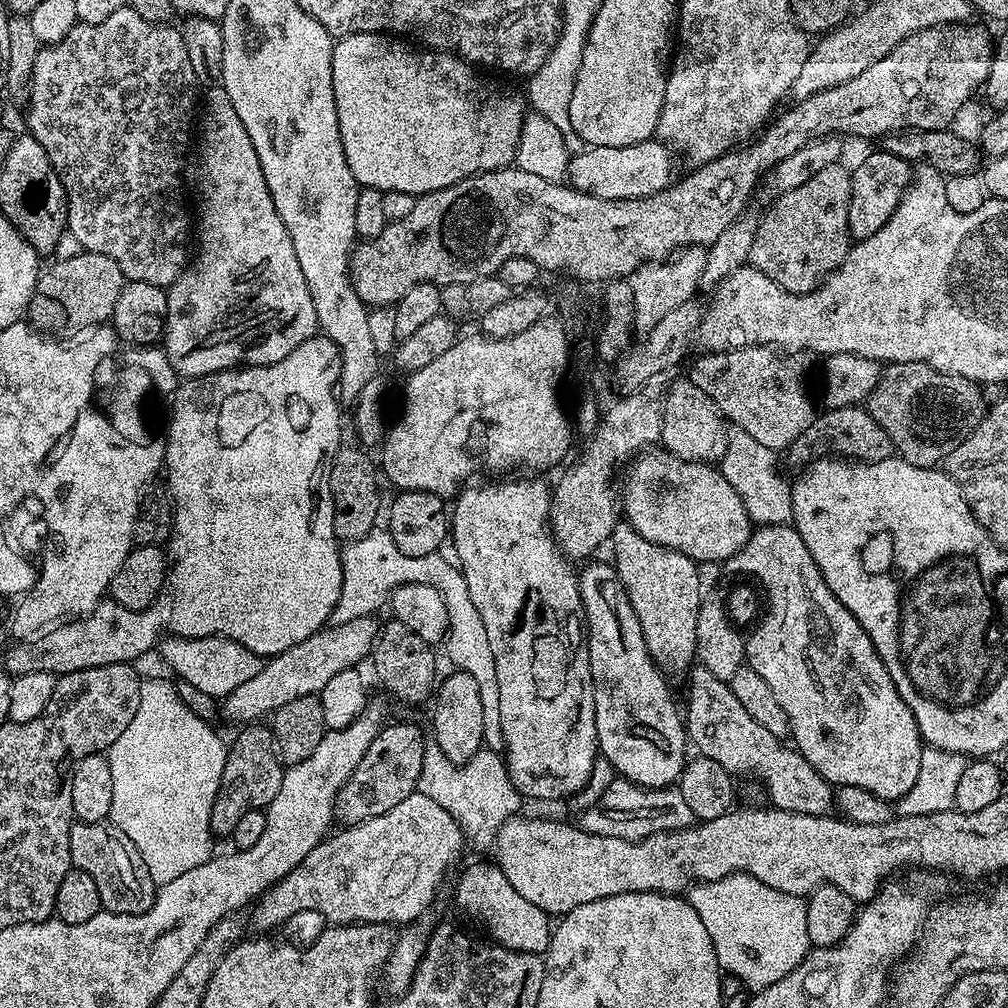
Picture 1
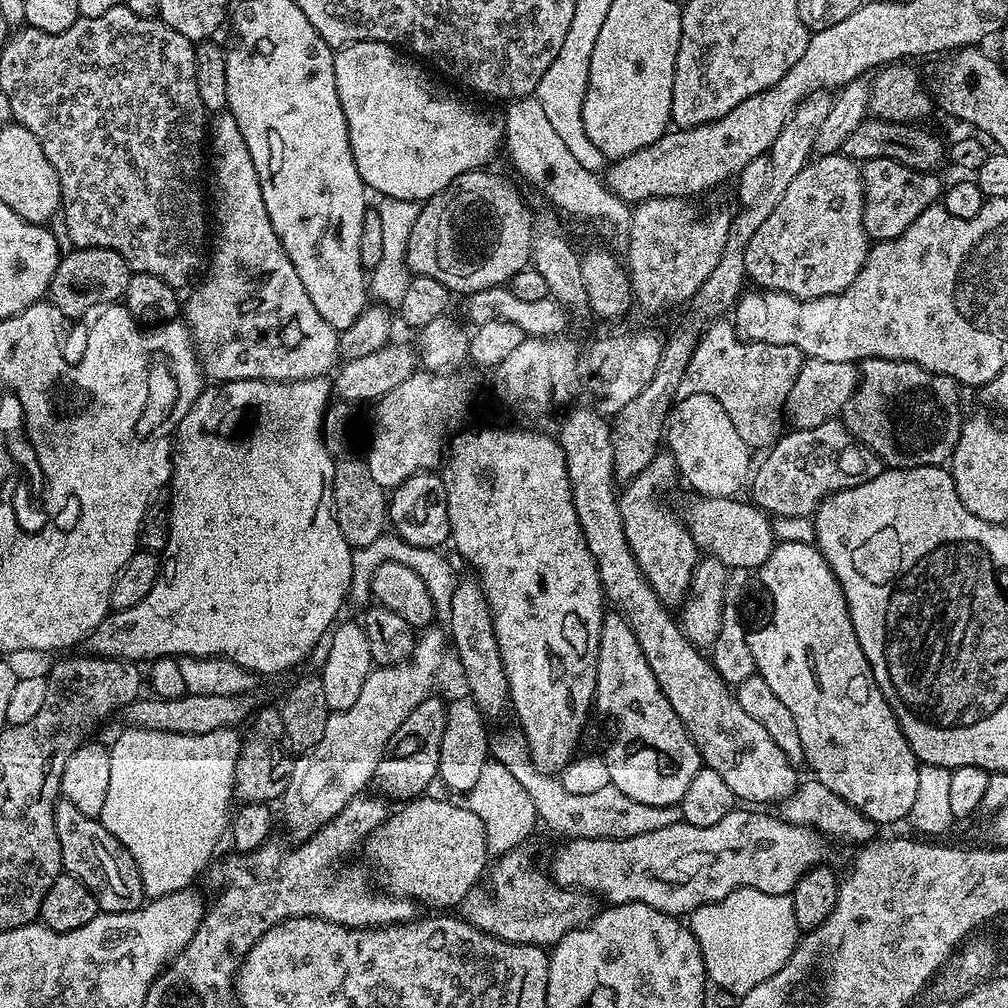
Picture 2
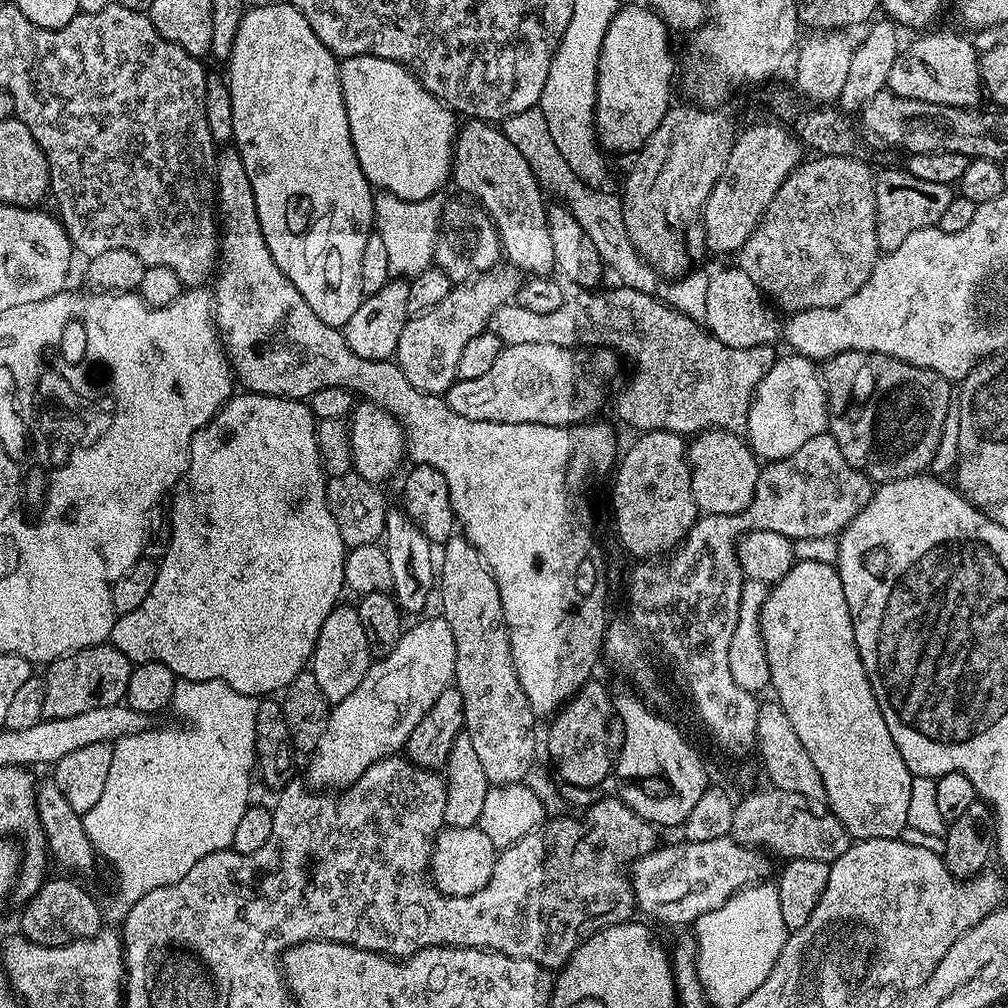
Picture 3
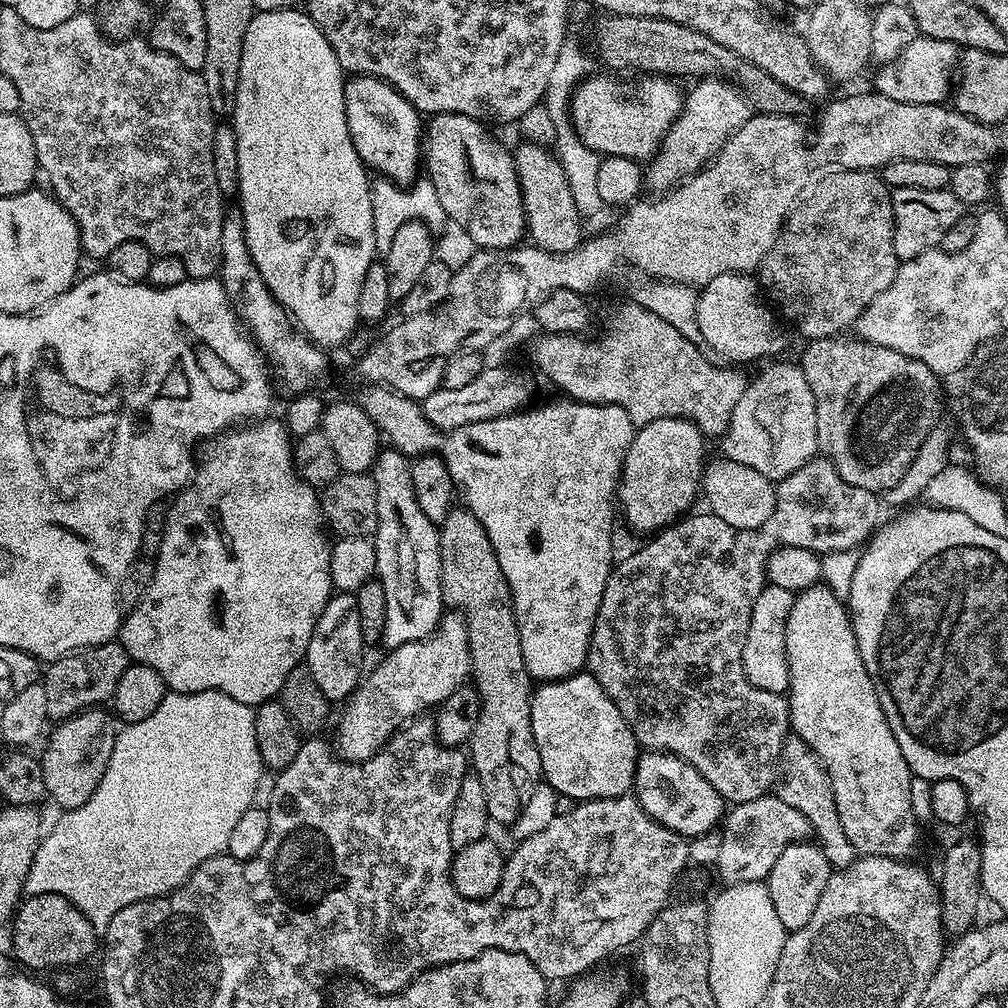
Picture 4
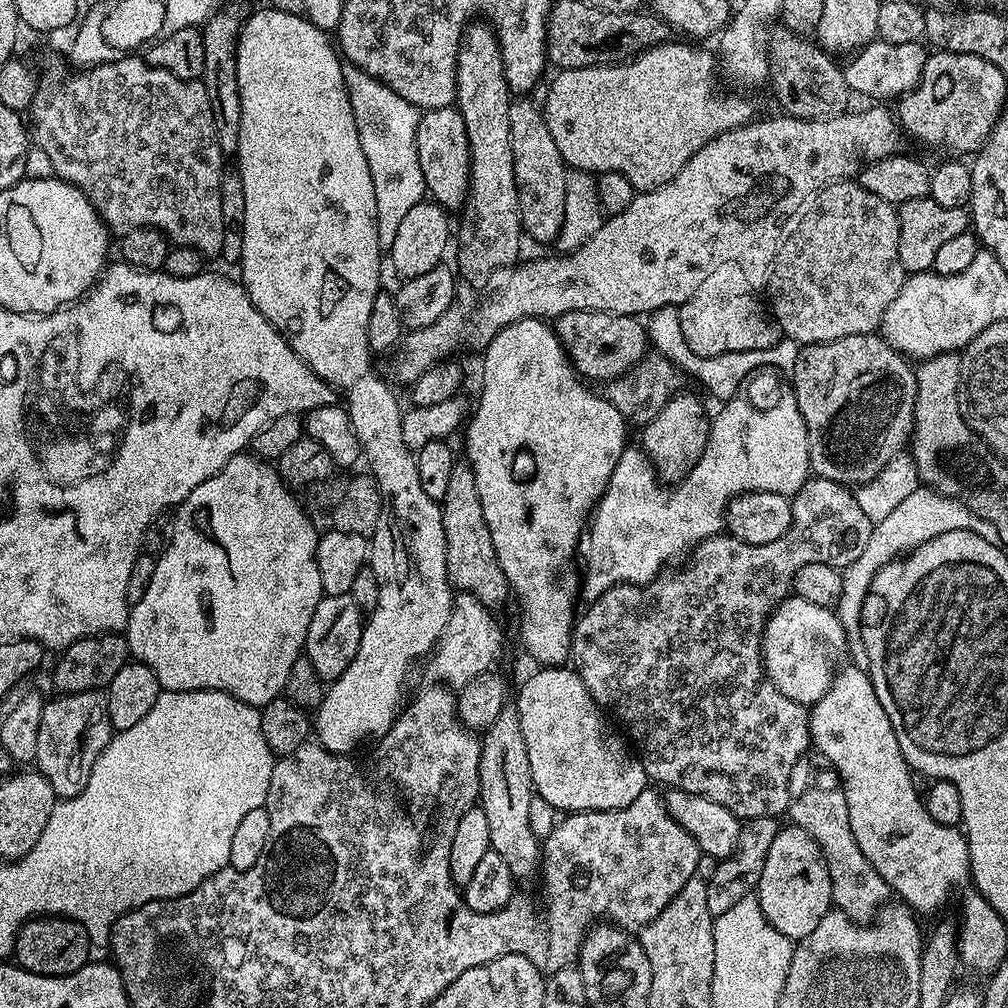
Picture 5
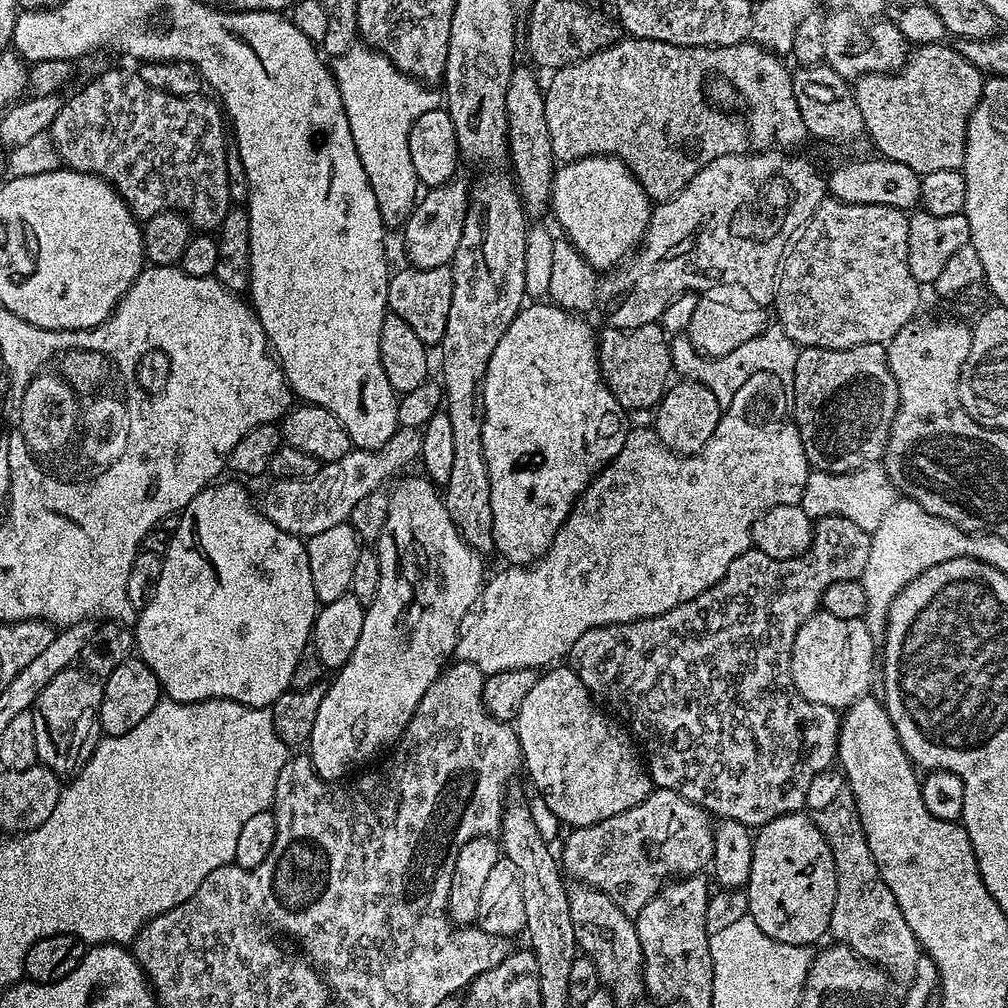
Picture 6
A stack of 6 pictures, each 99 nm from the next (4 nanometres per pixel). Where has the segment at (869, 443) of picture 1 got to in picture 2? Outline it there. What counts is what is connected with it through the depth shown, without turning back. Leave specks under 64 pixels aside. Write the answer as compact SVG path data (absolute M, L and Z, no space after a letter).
M840 418L822 422L822 426L785 431L763 456L760 469L758 464L750 476L750 500L772 518L811 517L824 497L862 486L862 482L878 478L878 474L886 468L880 457L860 443Z

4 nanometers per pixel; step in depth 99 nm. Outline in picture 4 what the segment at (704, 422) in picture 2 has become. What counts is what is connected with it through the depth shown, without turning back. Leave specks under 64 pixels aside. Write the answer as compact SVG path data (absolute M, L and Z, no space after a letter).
M719 458L707 465L702 477L702 500L708 503L707 511L722 518L733 530L754 530L760 528L774 514L776 484L767 480L758 470L742 466L727 458Z

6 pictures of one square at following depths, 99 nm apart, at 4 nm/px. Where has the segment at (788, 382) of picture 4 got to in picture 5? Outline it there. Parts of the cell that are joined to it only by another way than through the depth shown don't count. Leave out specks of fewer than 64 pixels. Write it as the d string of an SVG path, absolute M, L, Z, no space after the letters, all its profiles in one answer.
M795 396L784 399L780 408L764 412L764 416L760 416L760 412L752 412L748 404L725 403L721 408L716 420L714 416L711 421L702 458L696 463L694 470L690 470L685 480L671 486L666 486L665 481L656 475L643 447L625 447L618 458L614 474L610 474L606 490L592 509L586 531L580 538L578 560L579 563L584 563L582 596L583 599L585 596L585 601L597 600L603 592L616 584L650 584L661 575L660 567L668 559L676 560L688 551L691 553L705 540L721 535L726 528L726 513L732 497L749 492L777 492L780 496L791 497L810 478L806 422L798 410Z

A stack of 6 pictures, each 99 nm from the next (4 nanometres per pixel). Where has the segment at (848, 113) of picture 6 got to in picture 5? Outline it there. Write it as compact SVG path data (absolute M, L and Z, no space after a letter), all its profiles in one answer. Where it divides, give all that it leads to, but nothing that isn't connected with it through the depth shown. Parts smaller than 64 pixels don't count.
M785 26L778 27L776 32L771 33L768 50L768 75L770 85L776 91L776 100L781 104L783 111L790 116L796 116L800 120L822 120L826 116L836 116L849 107L848 99L850 93L848 83L844 77L844 69L838 63L835 64L833 57L820 47L819 43L805 38L803 35L796 35Z

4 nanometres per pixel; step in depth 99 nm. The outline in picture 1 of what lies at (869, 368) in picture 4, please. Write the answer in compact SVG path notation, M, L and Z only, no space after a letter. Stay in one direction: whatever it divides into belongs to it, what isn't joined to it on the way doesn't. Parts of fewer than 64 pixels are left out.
M922 362L888 364L866 401L868 413L890 434L899 459L919 468L934 468L982 422L986 392L974 380L939 372Z

